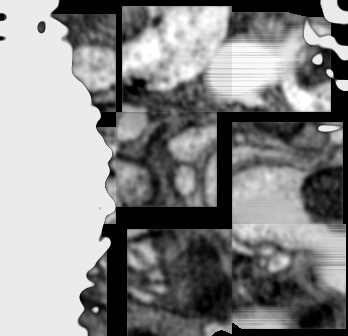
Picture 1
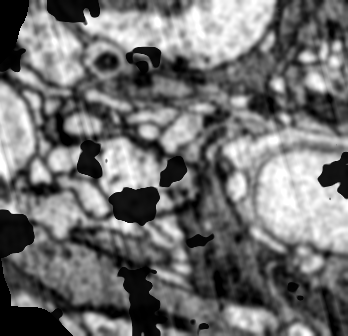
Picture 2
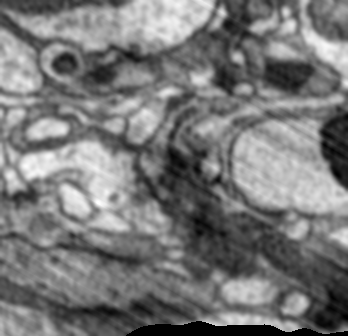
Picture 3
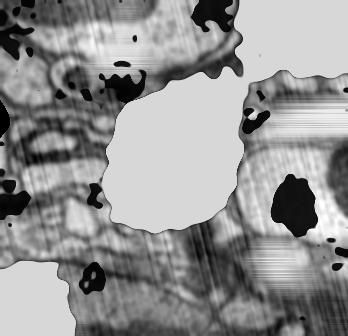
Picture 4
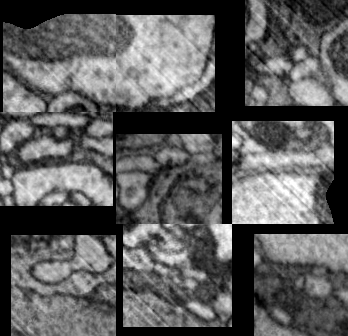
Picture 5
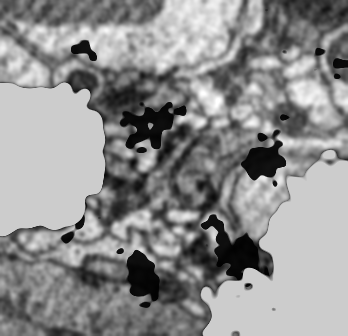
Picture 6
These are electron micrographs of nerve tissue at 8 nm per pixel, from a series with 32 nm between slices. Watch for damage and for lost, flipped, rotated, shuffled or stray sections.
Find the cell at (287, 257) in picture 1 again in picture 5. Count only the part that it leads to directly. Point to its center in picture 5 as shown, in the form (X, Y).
(316, 287)

